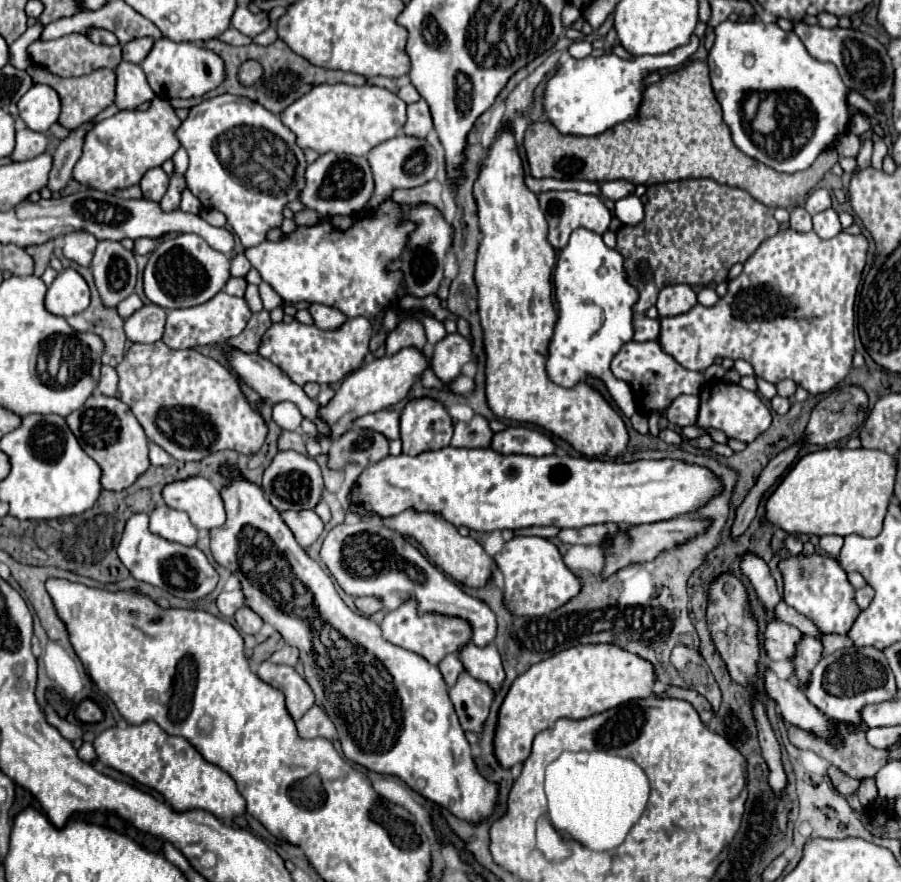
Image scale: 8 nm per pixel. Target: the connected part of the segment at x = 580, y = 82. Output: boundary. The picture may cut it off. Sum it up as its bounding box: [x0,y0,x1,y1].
[542,35,698,135]

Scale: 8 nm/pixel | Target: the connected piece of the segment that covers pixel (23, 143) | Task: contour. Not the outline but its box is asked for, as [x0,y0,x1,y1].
[10,129,48,161]

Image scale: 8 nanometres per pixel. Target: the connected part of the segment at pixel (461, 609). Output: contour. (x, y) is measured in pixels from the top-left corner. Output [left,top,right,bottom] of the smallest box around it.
[320,519,496,647]

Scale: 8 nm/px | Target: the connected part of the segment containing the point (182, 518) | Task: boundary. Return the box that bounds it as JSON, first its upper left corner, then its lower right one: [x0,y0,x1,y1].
[150,505,198,547]

